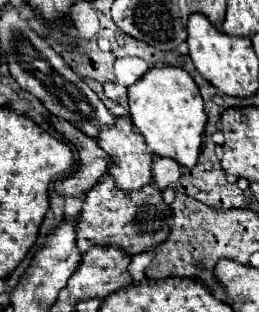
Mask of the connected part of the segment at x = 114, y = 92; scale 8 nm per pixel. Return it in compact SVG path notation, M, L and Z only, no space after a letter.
M114 82L103 84L105 95L111 100L121 104L127 101L127 88Z

